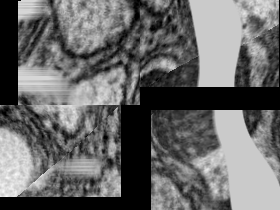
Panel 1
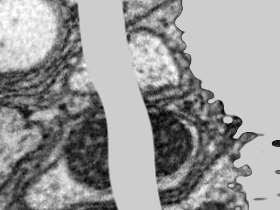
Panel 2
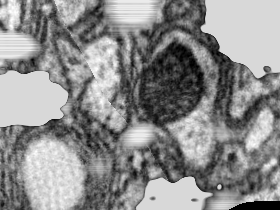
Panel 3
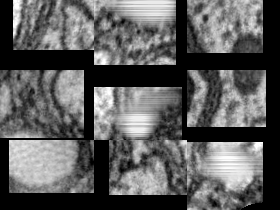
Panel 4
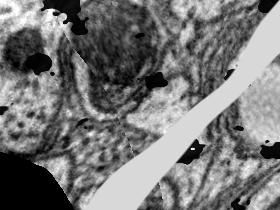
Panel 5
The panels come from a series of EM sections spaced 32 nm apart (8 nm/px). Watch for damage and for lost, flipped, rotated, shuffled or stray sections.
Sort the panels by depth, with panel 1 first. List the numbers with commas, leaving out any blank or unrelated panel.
1, 3, 5, 2, 4

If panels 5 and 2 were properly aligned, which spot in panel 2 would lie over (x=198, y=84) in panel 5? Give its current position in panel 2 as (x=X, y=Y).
(x=61, y=72)

